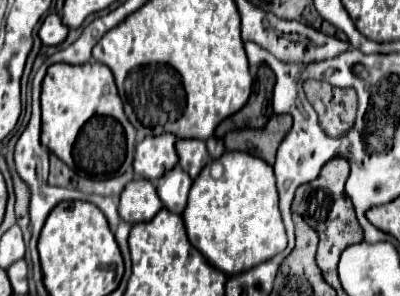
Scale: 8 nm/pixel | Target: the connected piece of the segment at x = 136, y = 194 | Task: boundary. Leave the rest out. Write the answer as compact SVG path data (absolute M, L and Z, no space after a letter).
M148 179L130 181L120 195L118 213L124 221L132 225L150 221L160 209L162 209L162 201L158 199L154 183Z

